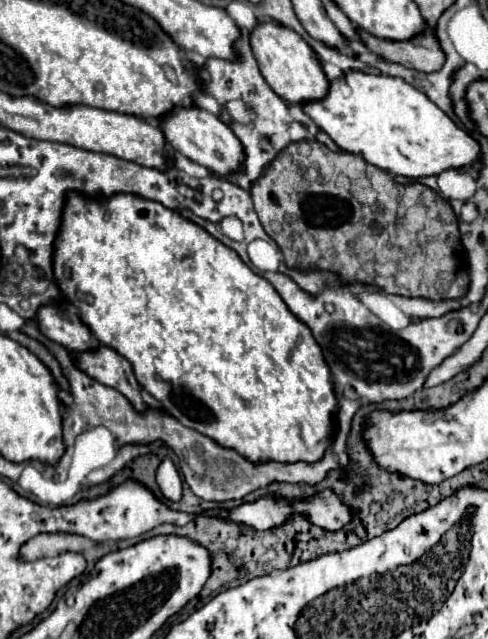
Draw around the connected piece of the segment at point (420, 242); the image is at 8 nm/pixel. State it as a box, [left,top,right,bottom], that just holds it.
[251,141,469,301]

